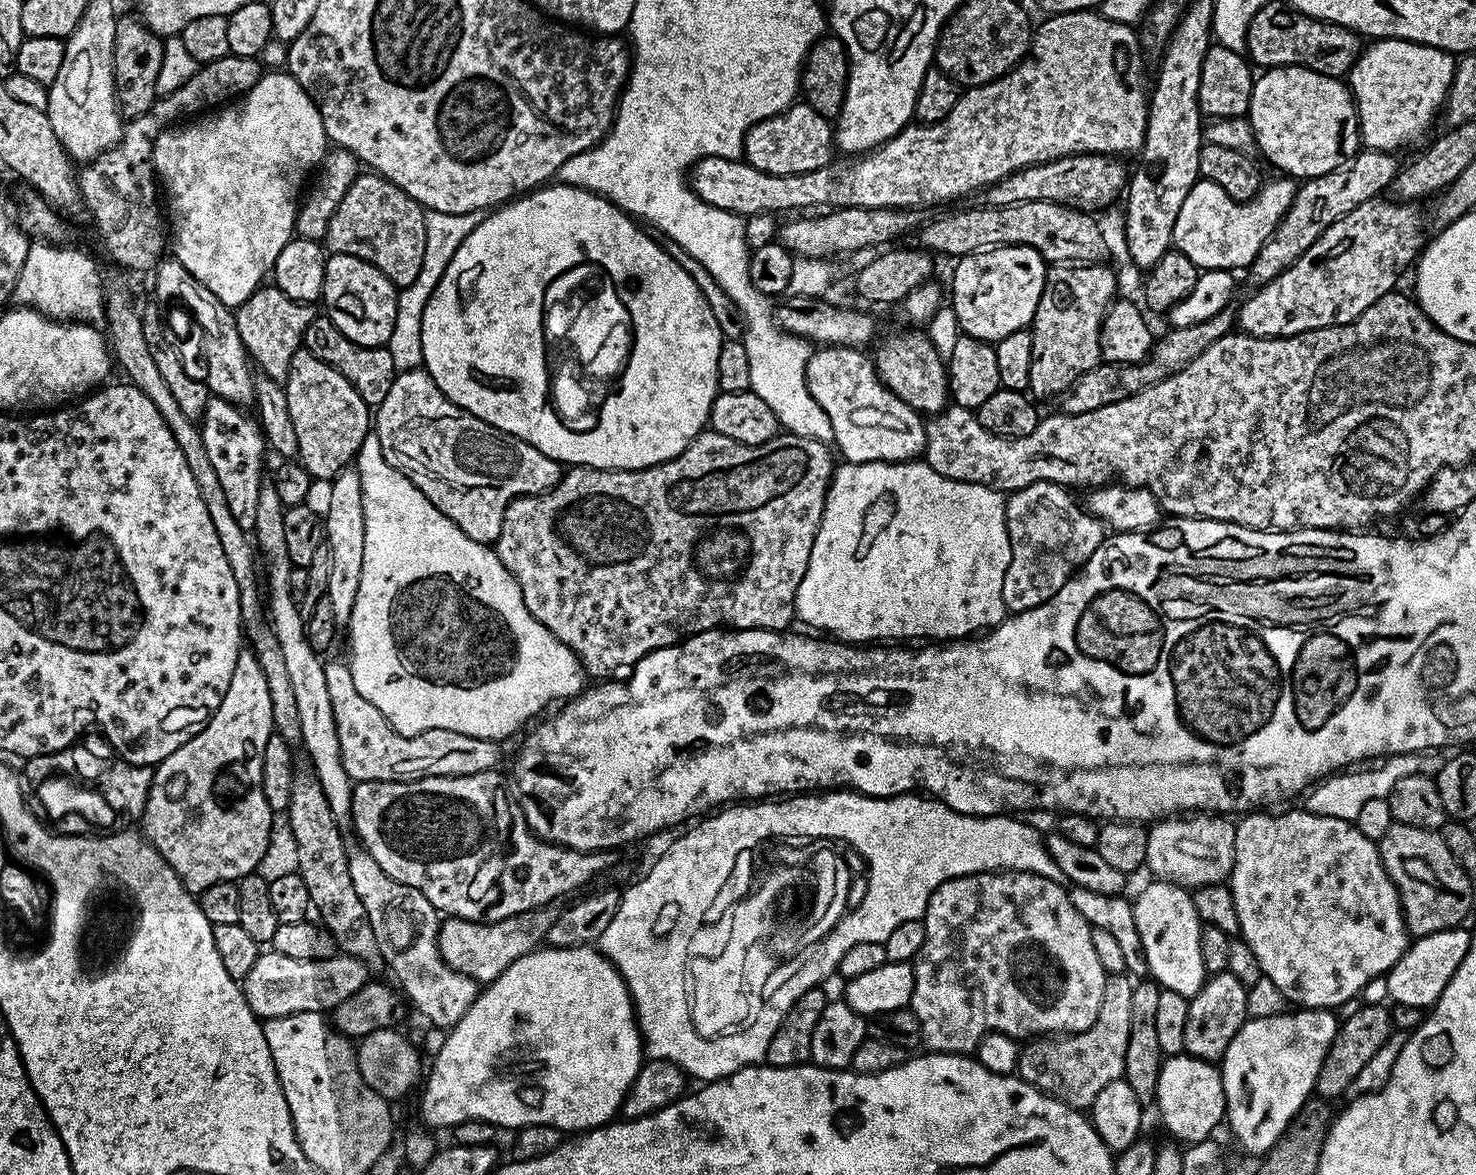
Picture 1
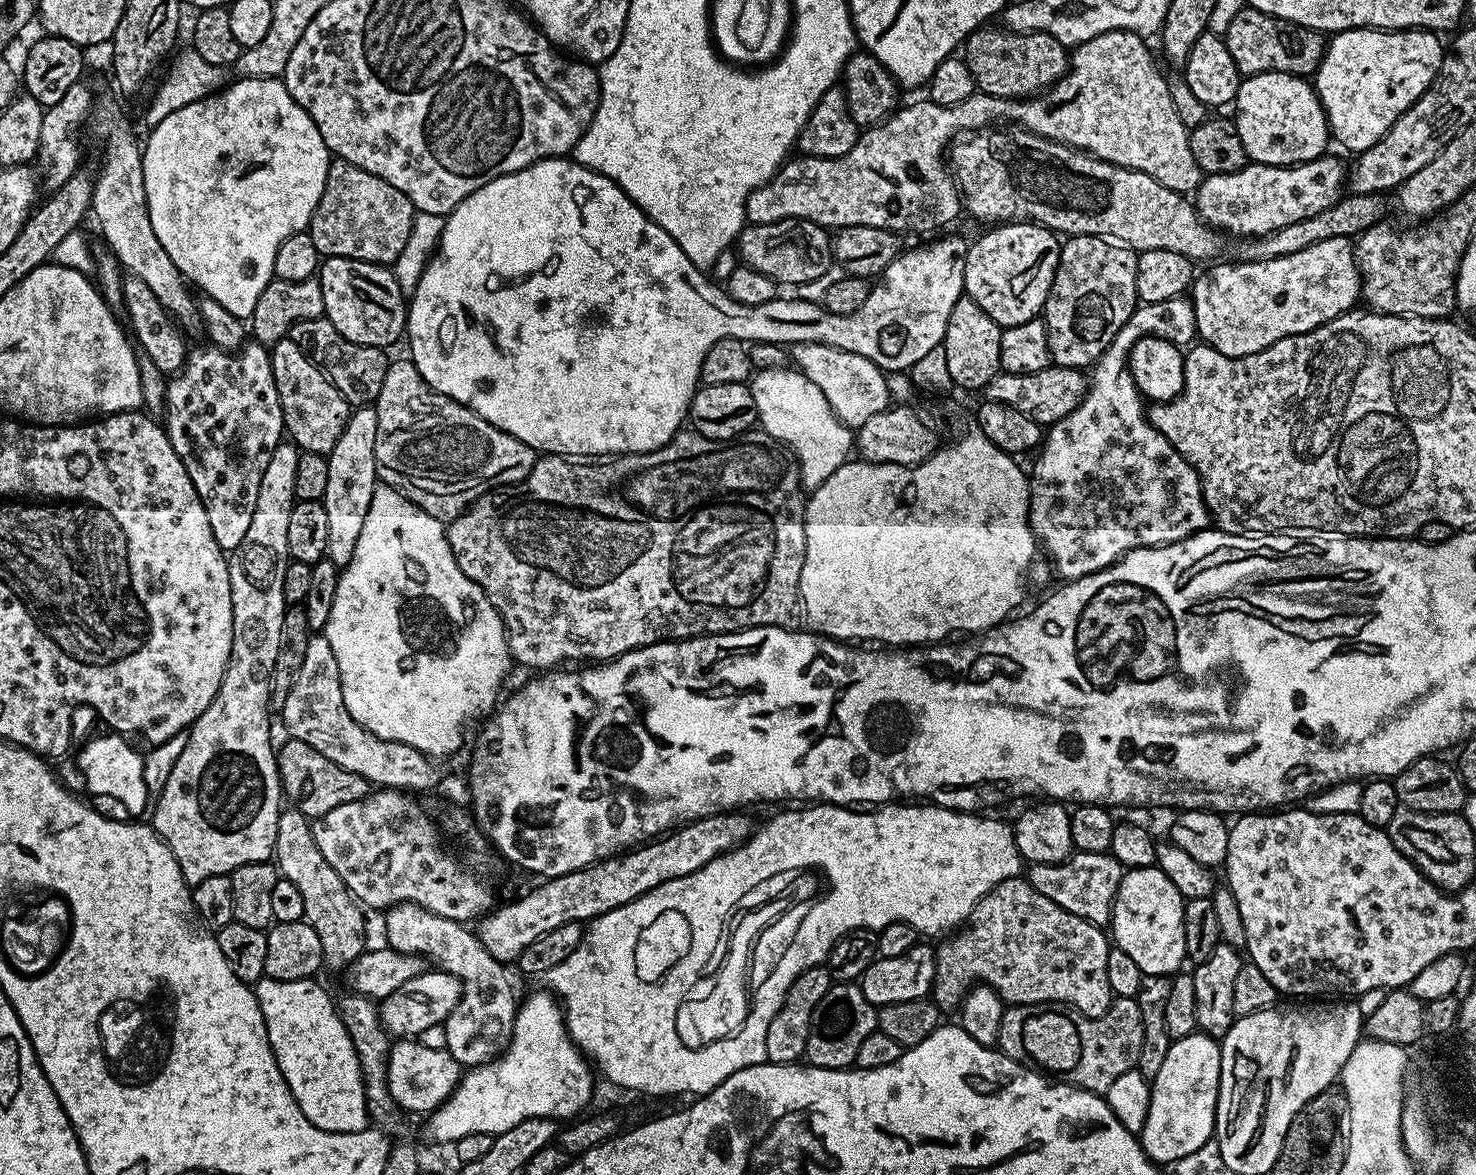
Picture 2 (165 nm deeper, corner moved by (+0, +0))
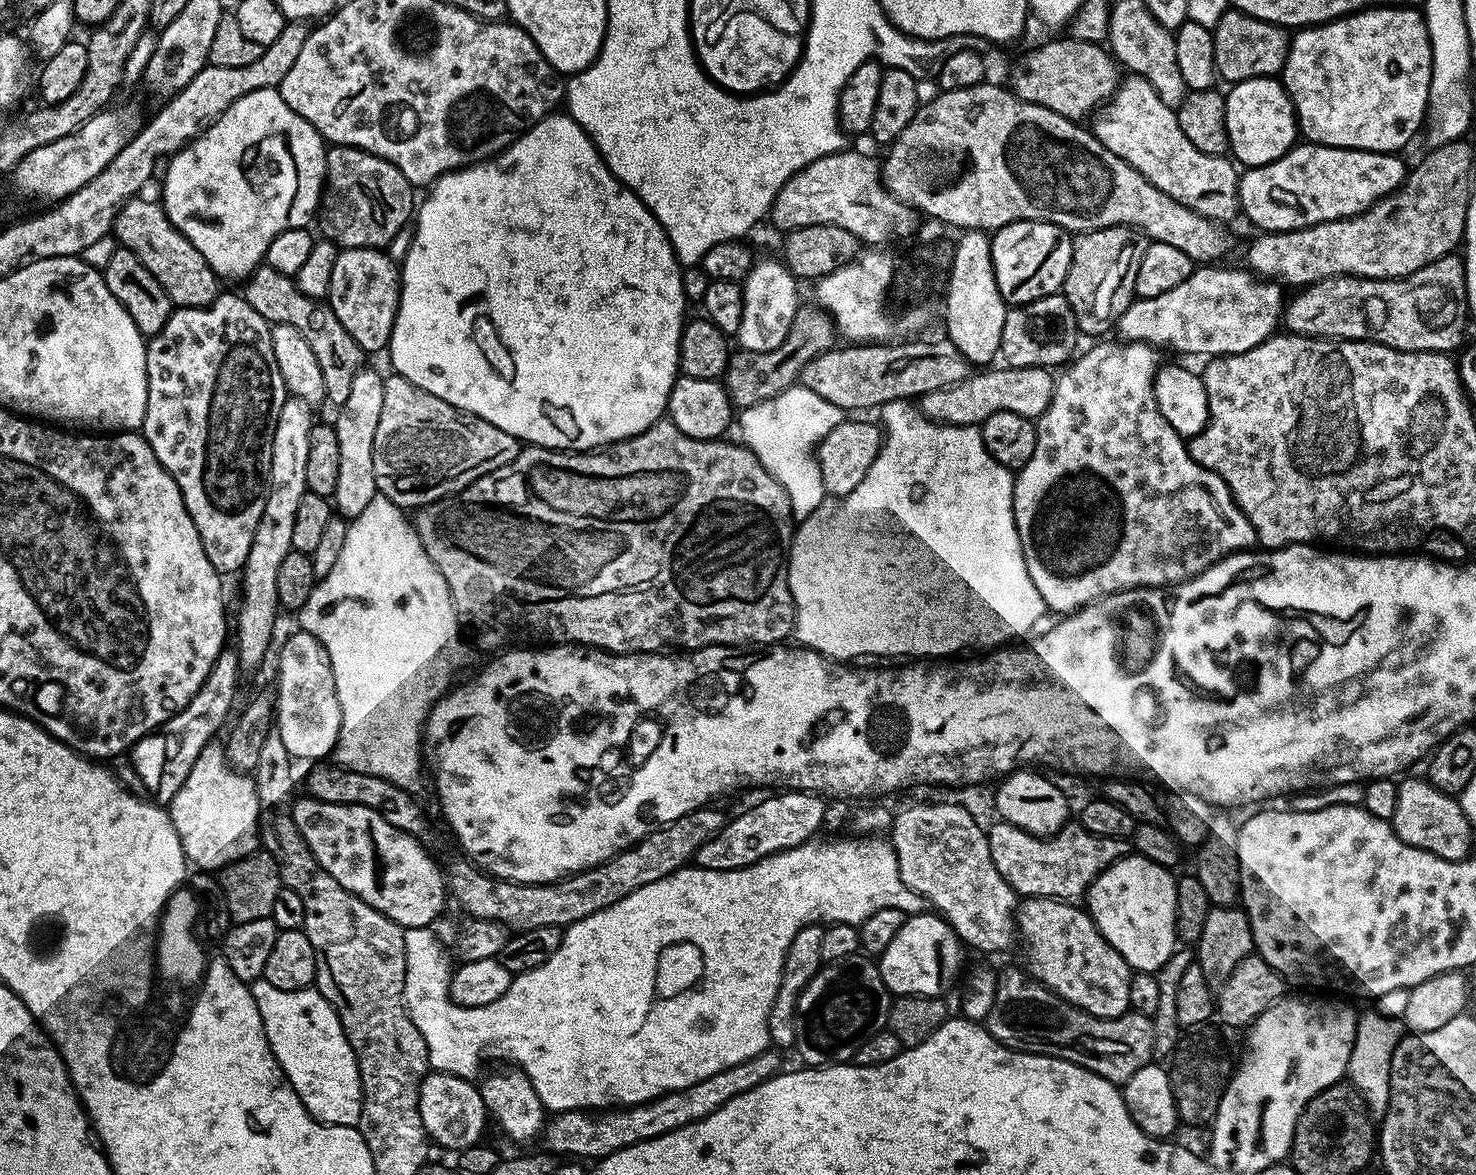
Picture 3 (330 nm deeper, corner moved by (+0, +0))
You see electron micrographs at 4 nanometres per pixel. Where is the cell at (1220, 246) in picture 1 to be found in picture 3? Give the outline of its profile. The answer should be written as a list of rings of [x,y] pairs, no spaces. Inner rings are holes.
[[[1300,142],[1282,158],[1239,173],[1236,185],[1239,211],[1264,232],[1289,232],[1295,228],[1309,228],[1322,222],[1356,216],[1403,184],[1406,167],[1400,158],[1390,152],[1360,152],[1357,148],[1331,148],[1325,144]]]

